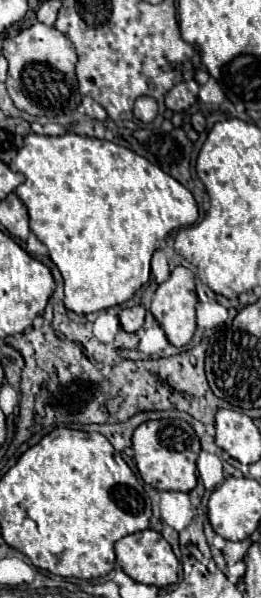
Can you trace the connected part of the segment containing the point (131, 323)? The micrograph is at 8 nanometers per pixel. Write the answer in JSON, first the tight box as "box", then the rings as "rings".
{"box":[120,305,144,333],"rings":[[[136,305],[136,307],[126,307],[120,311],[120,325],[126,333],[136,333],[138,329],[142,329],[144,325],[144,307]]]}

